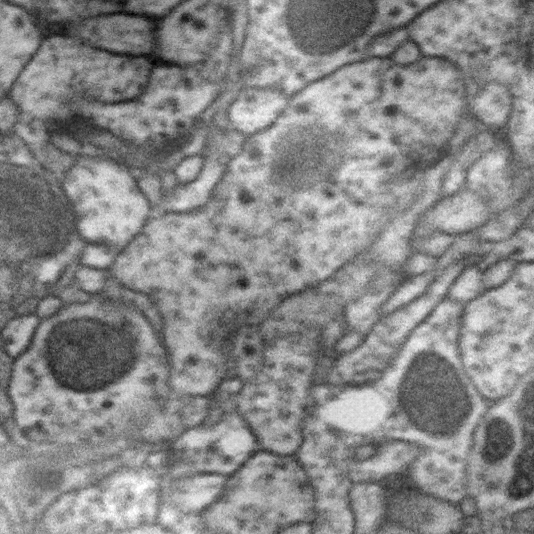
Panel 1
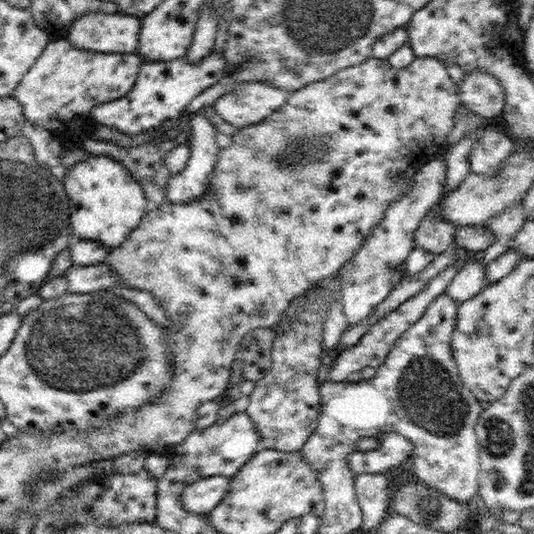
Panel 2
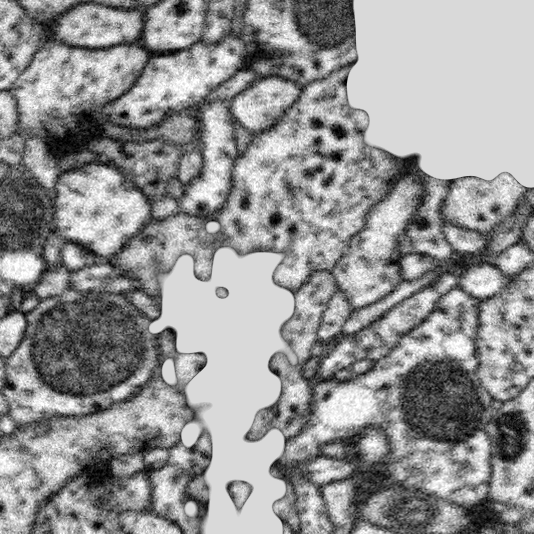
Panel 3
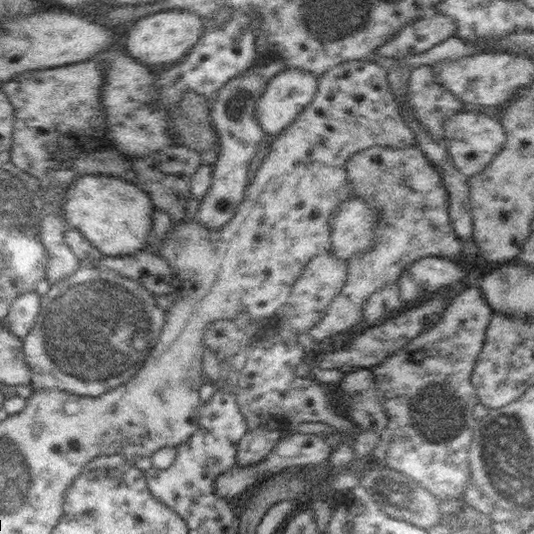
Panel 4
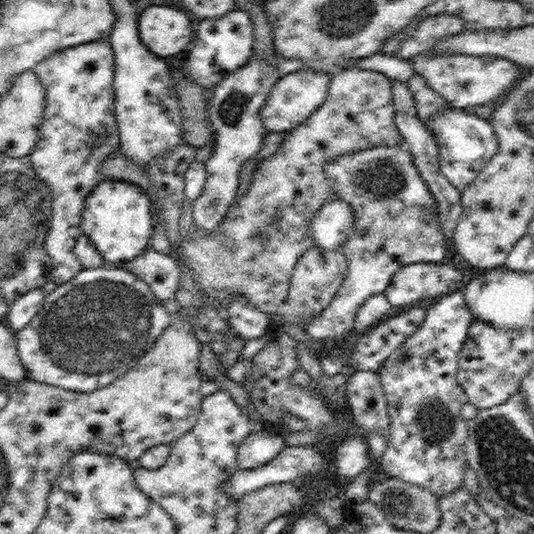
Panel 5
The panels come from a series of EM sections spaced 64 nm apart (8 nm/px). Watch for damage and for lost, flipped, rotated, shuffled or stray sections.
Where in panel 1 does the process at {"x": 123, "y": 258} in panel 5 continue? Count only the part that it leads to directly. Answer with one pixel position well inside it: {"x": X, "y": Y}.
{"x": 104, "y": 193}

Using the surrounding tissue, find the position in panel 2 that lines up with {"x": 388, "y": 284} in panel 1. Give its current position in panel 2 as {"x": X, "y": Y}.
{"x": 387, "y": 282}

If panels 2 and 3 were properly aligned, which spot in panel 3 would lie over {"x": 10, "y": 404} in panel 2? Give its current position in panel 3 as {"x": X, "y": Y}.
{"x": 13, "y": 409}

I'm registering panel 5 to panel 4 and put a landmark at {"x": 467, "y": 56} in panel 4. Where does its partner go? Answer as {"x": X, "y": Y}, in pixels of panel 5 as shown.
{"x": 466, "y": 57}

